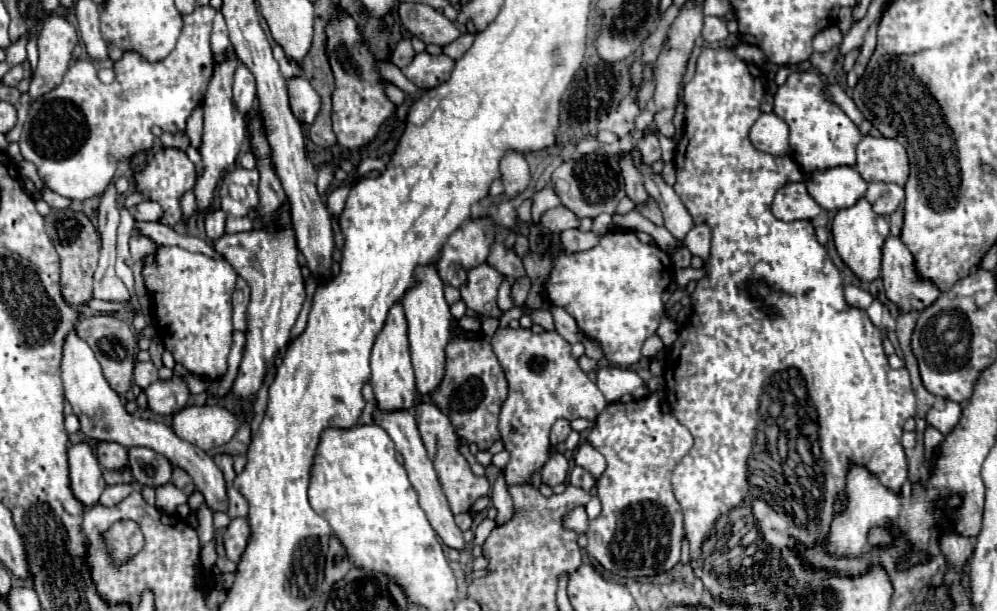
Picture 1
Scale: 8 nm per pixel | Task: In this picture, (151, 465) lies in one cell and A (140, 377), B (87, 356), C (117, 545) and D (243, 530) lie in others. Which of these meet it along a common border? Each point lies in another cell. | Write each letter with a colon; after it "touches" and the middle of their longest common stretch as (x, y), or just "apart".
A: apart
B: touches (155, 452)
C: apart
D: apart

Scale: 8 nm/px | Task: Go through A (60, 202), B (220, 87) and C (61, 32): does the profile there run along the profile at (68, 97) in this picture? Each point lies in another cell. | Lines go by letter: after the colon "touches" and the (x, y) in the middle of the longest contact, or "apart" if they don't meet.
A: touches (59, 194)
B: touches (207, 85)
C: touches (54, 86)

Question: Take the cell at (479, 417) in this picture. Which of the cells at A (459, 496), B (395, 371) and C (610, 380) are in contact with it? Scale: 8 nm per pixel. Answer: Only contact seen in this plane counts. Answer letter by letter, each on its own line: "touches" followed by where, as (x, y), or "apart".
A: touches (448, 420)
B: apart
C: apart

